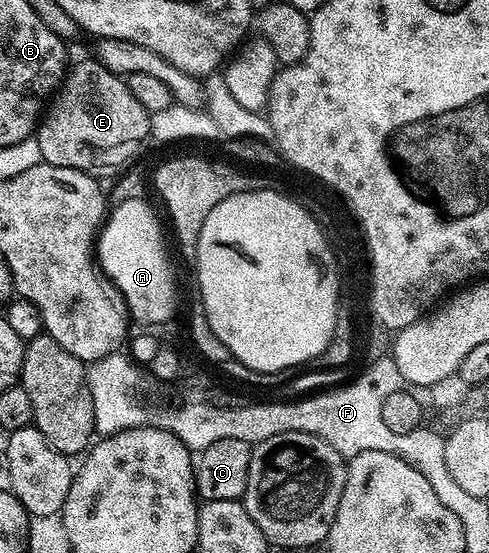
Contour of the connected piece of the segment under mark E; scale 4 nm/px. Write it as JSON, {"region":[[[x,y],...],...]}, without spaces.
{"region":[[[95,59],[80,61],[67,70],[34,134],[43,164],[85,171],[97,171],[130,160],[140,141],[149,137],[150,114],[146,107],[130,95],[125,78],[106,71],[104,64]]]}

